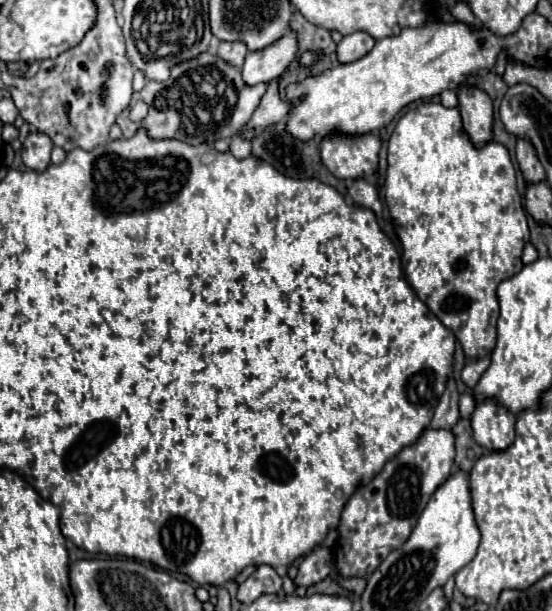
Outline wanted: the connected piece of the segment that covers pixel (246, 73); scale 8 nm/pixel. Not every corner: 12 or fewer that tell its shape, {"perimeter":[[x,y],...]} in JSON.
{"perimeter":[[297,31],[245,57],[247,85],[279,77],[297,53]]}

